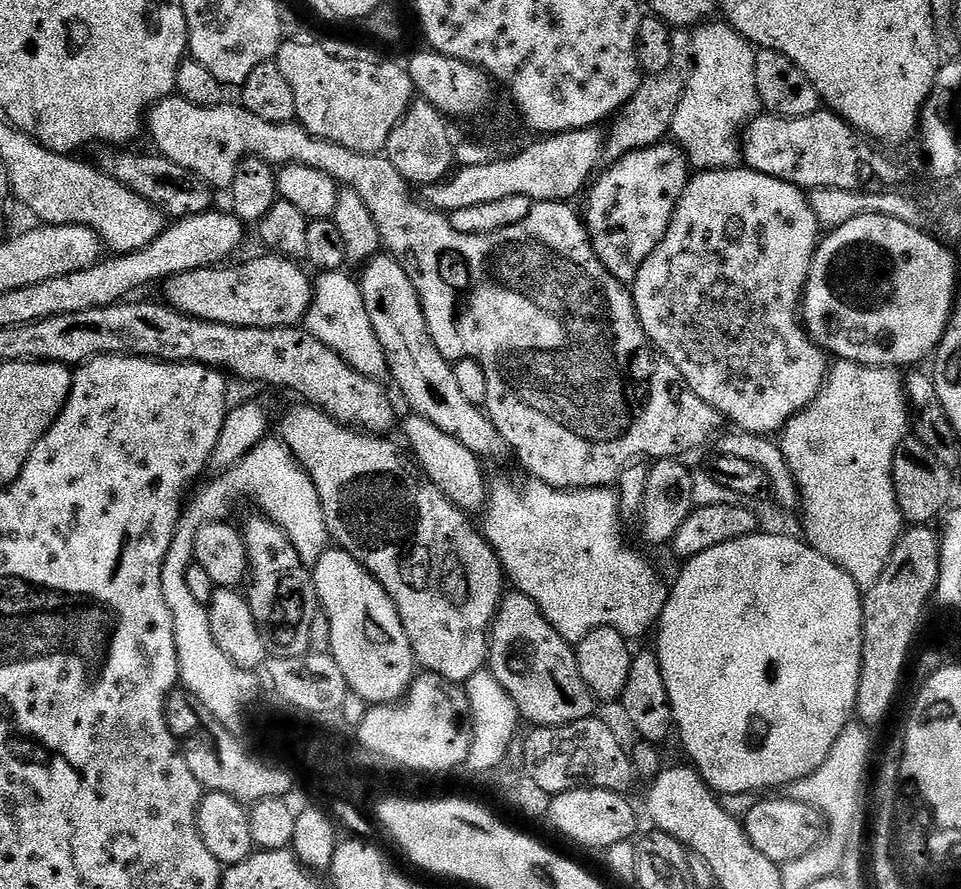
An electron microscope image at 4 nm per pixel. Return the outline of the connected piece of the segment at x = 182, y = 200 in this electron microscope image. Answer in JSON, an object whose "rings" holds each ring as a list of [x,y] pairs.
{"rings":[[[124,146],[101,147],[101,152],[94,157],[94,163],[100,171],[117,180],[122,186],[134,190],[134,194],[146,198],[146,202],[159,208],[165,217],[172,220],[202,214],[213,207],[214,189],[203,178],[159,154],[139,156],[136,152],[127,152],[128,150]]]}

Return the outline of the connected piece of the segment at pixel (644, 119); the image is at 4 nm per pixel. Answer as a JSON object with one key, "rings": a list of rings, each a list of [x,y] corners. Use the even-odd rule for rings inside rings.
{"rings":[[[673,29],[671,36],[670,63],[658,73],[645,75],[638,90],[613,117],[611,128],[604,139],[601,161],[606,164],[616,163],[628,153],[661,143],[671,131],[674,113],[681,102],[685,86],[689,84],[693,72],[694,42],[689,29]]]}

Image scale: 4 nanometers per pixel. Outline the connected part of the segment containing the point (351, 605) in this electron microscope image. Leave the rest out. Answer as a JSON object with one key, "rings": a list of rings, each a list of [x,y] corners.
{"rings":[[[335,546],[314,566],[319,607],[330,622],[330,655],[346,676],[349,689],[370,706],[399,701],[418,672],[406,630],[394,602],[382,586],[349,552]]]}

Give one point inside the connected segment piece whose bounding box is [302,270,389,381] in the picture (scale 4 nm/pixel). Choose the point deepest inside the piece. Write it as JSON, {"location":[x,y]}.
{"location":[337,317]}

